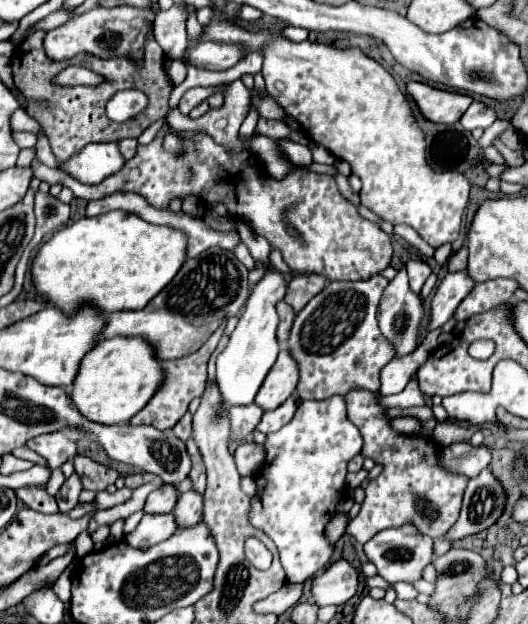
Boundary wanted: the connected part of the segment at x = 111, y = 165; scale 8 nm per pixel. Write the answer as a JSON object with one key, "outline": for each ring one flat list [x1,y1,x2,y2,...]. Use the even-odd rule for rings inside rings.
{"outline":[[119,142,91,143,65,162,65,172,83,184,92,185,119,172,123,164]]}

